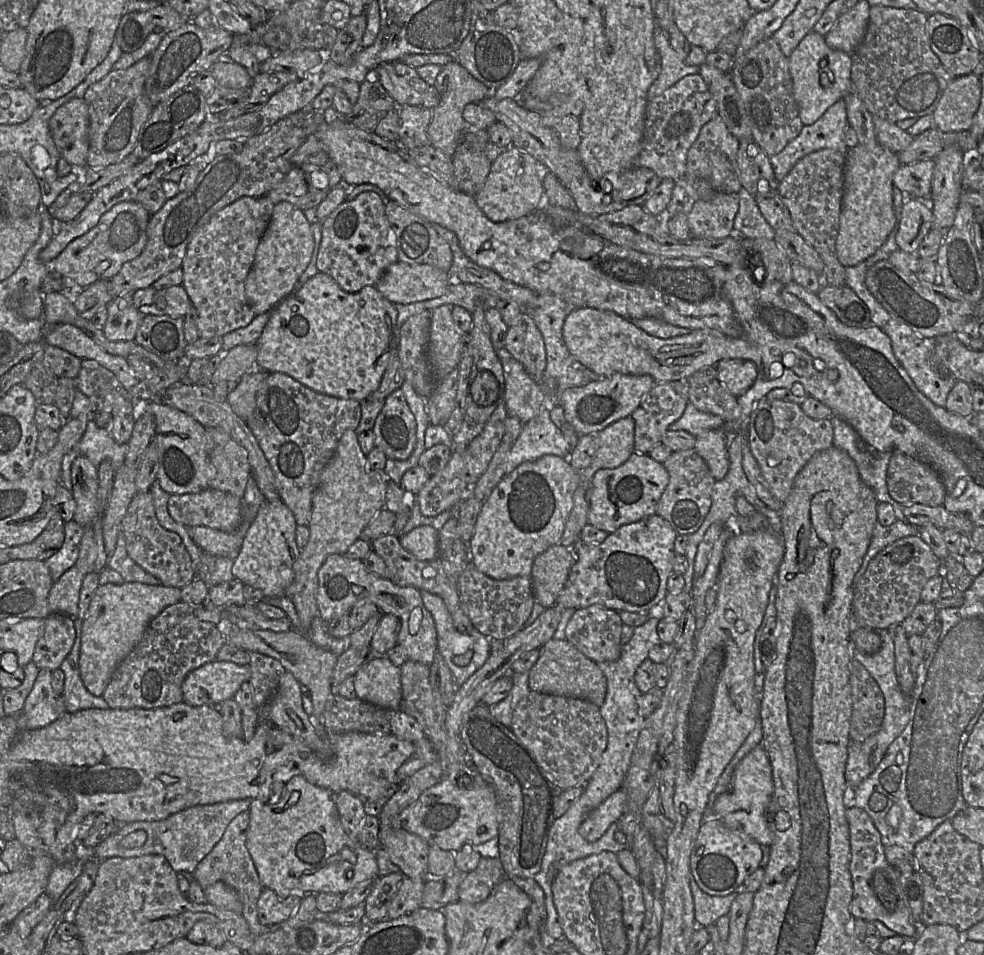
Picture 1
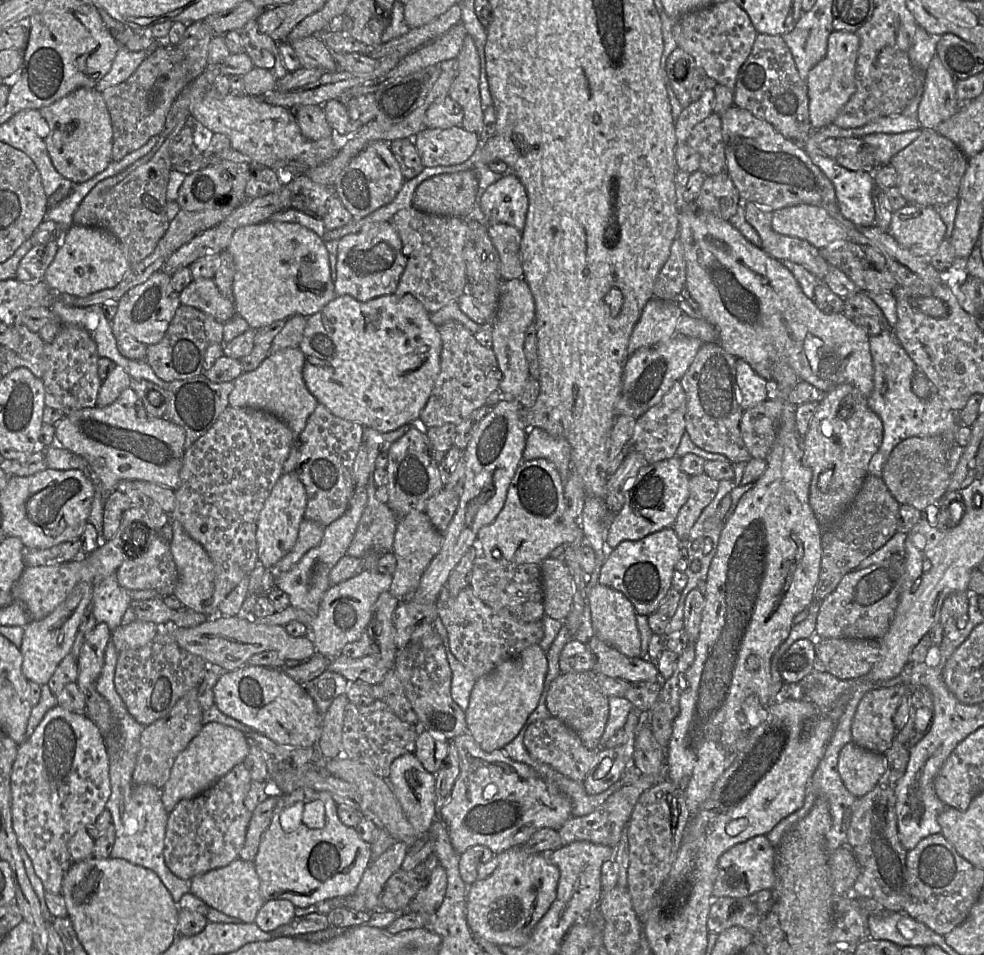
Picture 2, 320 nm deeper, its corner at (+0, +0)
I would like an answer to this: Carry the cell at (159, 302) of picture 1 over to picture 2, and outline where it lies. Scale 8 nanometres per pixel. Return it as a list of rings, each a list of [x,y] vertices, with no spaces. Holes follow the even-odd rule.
[[[213,279],[193,280],[179,296],[181,305],[194,307],[223,324],[237,315],[234,302],[220,293]]]

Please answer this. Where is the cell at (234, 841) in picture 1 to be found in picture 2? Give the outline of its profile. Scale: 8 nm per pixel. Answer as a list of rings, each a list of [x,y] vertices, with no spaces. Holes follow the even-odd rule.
[[[270,796],[260,803],[251,813],[245,842],[239,854],[239,859],[248,862],[254,861],[259,848],[261,836],[271,822],[273,811],[278,800],[279,796]]]

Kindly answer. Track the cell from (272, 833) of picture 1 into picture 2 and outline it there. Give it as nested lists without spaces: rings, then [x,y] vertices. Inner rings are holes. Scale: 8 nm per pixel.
[[[298,788],[291,793],[279,795],[271,822],[261,836],[253,864],[265,902],[287,899],[295,907],[306,908],[330,898],[352,895],[371,861],[370,844],[360,838],[355,828],[341,822],[337,815],[337,804],[330,794]]]

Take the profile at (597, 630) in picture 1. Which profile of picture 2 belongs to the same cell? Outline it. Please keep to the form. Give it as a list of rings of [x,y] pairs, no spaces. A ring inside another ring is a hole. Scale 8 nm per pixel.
[[[593,636],[587,646],[596,657],[596,664],[591,674],[601,673],[628,682],[659,681],[660,676],[654,661],[642,658],[630,658],[615,648]]]

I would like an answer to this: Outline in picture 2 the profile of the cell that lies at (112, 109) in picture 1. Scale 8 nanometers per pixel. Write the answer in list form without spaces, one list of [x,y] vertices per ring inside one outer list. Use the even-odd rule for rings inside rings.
[[[204,19],[187,25],[178,44],[160,46],[141,62],[125,81],[101,92],[107,105],[112,130],[112,161],[120,161],[139,149],[163,129],[167,113],[185,86],[202,74],[207,66],[208,46],[214,32]]]

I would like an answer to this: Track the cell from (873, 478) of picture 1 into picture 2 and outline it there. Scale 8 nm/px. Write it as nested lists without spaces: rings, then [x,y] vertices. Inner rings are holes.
[[[883,329],[879,335],[870,336],[869,344],[874,368],[874,387],[867,398],[868,406],[880,417],[883,425],[882,442],[878,451],[870,460],[869,473],[882,477],[883,467],[891,451],[901,441],[911,437],[941,436],[945,439],[948,446],[952,447],[953,445],[956,445],[956,432],[959,425],[956,412],[954,412],[936,393],[927,399],[918,398],[913,393],[912,379],[918,372],[918,368],[896,339],[893,329]]]

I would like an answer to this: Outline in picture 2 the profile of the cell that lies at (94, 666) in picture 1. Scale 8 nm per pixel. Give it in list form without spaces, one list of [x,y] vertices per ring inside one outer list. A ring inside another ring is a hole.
[[[139,619],[129,625],[121,625],[111,632],[111,641],[118,653],[136,650],[147,645],[159,633],[159,626]]]

